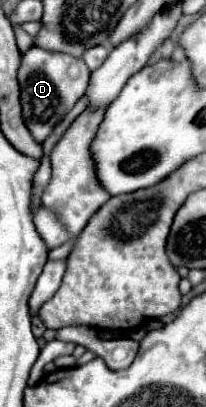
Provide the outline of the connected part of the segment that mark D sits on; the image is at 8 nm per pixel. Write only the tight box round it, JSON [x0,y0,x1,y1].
[18,46,90,144]

